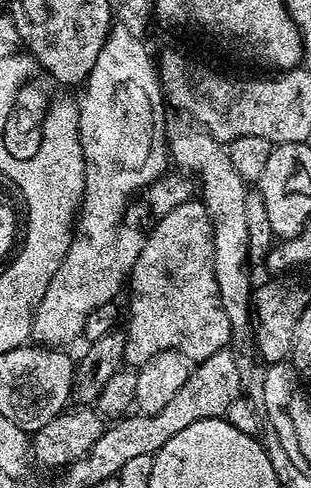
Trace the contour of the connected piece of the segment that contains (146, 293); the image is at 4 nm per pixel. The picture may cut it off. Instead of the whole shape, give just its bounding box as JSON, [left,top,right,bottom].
[124,198,231,366]

